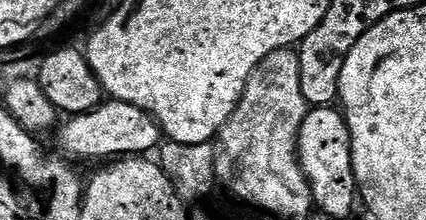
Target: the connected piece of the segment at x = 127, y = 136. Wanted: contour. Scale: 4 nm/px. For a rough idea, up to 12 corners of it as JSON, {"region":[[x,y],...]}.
{"region":[[103,100],[57,130],[75,162],[146,155],[164,137],[132,103]]}

